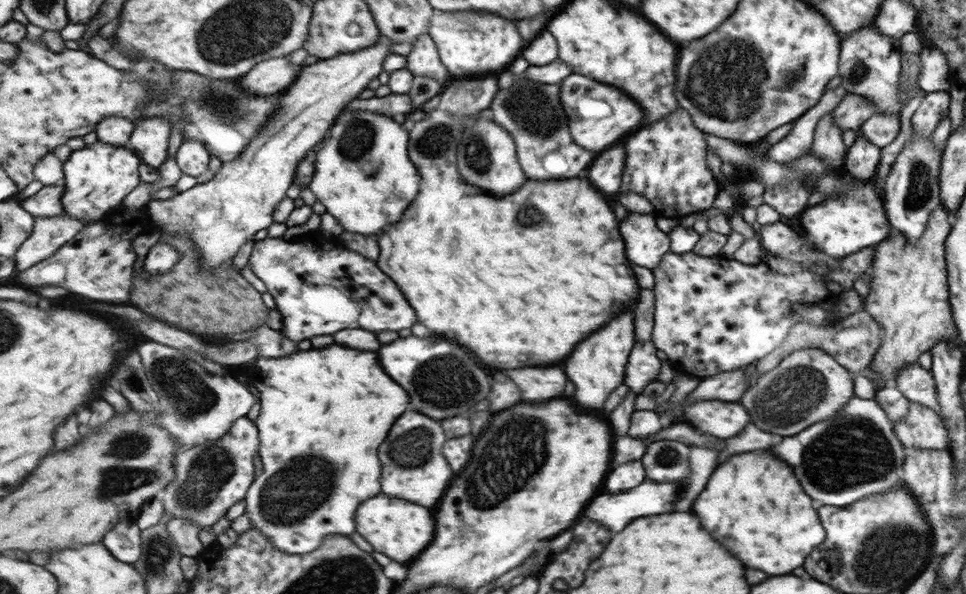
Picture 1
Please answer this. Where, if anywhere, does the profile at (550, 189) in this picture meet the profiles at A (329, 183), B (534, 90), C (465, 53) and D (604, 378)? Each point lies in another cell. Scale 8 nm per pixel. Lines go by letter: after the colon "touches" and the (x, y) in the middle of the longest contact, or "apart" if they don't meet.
A: touches (419, 189)
B: touches (554, 179)
C: touches (473, 77)
D: touches (594, 332)

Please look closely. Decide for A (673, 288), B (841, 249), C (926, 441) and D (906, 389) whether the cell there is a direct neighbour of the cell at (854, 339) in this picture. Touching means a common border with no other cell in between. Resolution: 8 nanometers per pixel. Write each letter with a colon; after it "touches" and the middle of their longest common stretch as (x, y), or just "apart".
A: touches (807, 322)
B: apart
C: apart
D: apart

